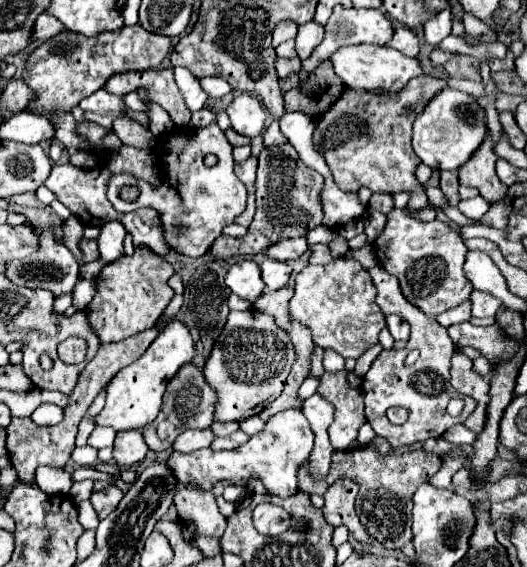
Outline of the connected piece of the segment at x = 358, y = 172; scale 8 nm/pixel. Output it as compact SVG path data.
M418 76L402 88L398 94L372 96L364 92L344 92L342 100L322 116L314 132L314 144L320 148L334 182L346 192L358 192L360 188L370 188L372 192L412 192L410 208L426 208L426 192L418 184L414 172L420 164L418 156L412 152L410 136L412 122L422 110L426 100L446 86L442 78Z

